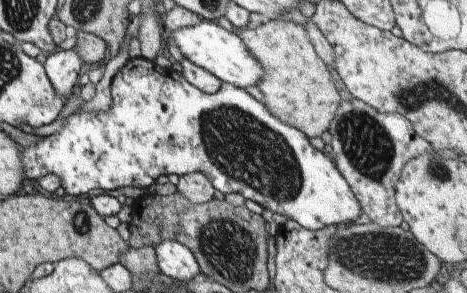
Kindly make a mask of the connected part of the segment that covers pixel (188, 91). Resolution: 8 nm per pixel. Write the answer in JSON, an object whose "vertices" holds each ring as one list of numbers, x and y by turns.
{"vertices":[[137,57,128,59,126,65,114,75,111,96,112,106,108,112,80,110,78,114,69,114,60,132,54,132,42,138,42,142,20,150,24,160,24,176,40,179,46,174,54,174,60,178,60,186,68,194,80,196,90,190,110,192,124,186,150,190,158,176,184,176,199,172,222,194,237,192,246,200,254,200,262,208,278,212,309,231,365,220,360,203,334,161,312,146,304,132,275,118,262,102,245,89,224,82,218,92,208,94,190,84,184,75]]}

